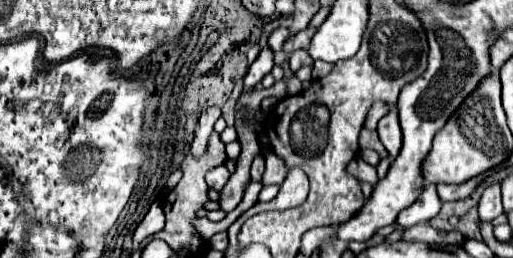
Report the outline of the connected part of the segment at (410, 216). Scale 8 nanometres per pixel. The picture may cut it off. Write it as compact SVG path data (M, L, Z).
M425 185L423 187L423 195L407 209L403 209L397 217L397 223L403 227L403 229L409 229L413 225L419 225L419 223L425 223L429 219L433 219L441 209L441 201L437 197L437 191L435 191L435 185Z

